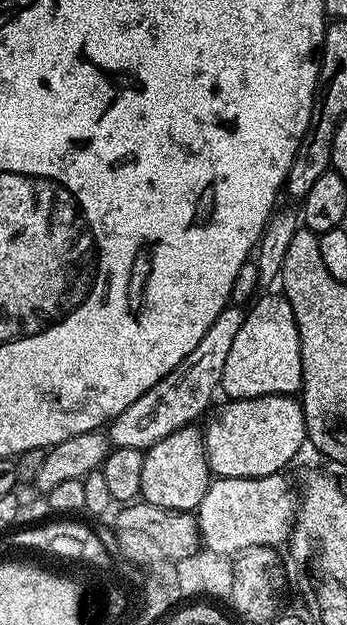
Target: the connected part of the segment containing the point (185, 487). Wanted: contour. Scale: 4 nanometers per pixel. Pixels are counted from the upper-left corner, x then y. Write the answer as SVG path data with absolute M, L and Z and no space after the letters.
M199 427L174 430L152 448L144 452L142 462L142 490L146 503L166 507L172 511L191 512L202 502L210 483L208 459L204 453L204 434Z

